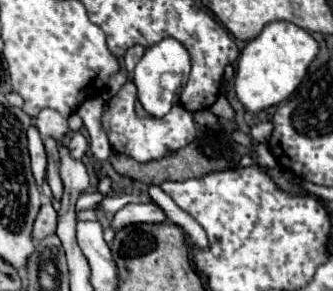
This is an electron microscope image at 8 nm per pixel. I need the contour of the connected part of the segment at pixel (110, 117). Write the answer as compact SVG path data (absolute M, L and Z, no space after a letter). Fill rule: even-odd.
M134 45L132 49L126 51L124 63L126 63L126 71L128 71L128 81L106 103L104 117L102 117L102 129L106 131L108 141L110 141L110 145L112 145L112 149L116 153L124 153L124 155L132 157L138 163L148 163L148 161L154 161L154 159L162 159L168 153L174 153L174 151L186 147L188 143L192 143L196 129L194 129L192 113L186 111L182 105L174 105L170 109L170 113L166 117L162 117L162 119L156 119L156 117L140 119L136 115L137 91L135 85L132 85L132 71L134 71L136 63L142 59L142 55L144 55L144 47L142 45Z

